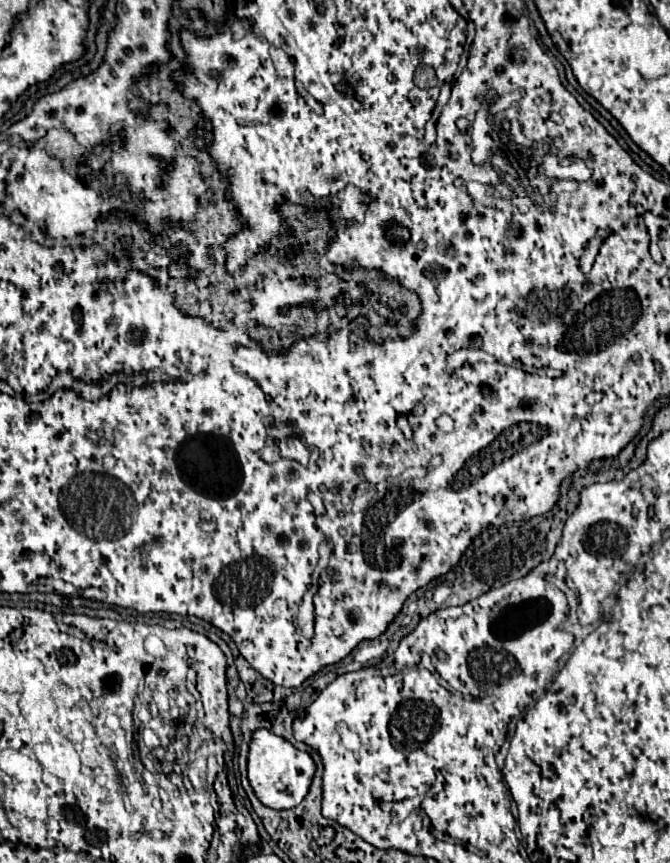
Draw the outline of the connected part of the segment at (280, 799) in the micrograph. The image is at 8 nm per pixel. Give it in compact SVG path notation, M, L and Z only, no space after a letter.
M258 729L252 735L250 755L248 755L248 779L256 797L272 809L292 809L300 805L310 789L316 765L306 751L296 749L284 737L274 735L268 729Z

